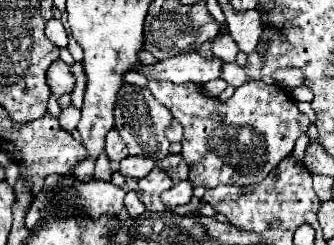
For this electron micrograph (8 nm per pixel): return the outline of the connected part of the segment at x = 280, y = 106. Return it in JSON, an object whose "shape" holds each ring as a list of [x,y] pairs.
{"shape":[[[128,72],[124,80],[156,94],[184,126],[182,156],[190,162],[190,182],[204,184],[208,188],[216,188],[218,184],[258,184],[294,150],[296,138],[310,126],[308,116],[304,116],[288,92],[276,84],[268,86],[264,82],[248,82],[236,88],[228,102],[222,102],[202,94],[196,84],[148,80],[146,76],[140,76],[140,72]]]}

